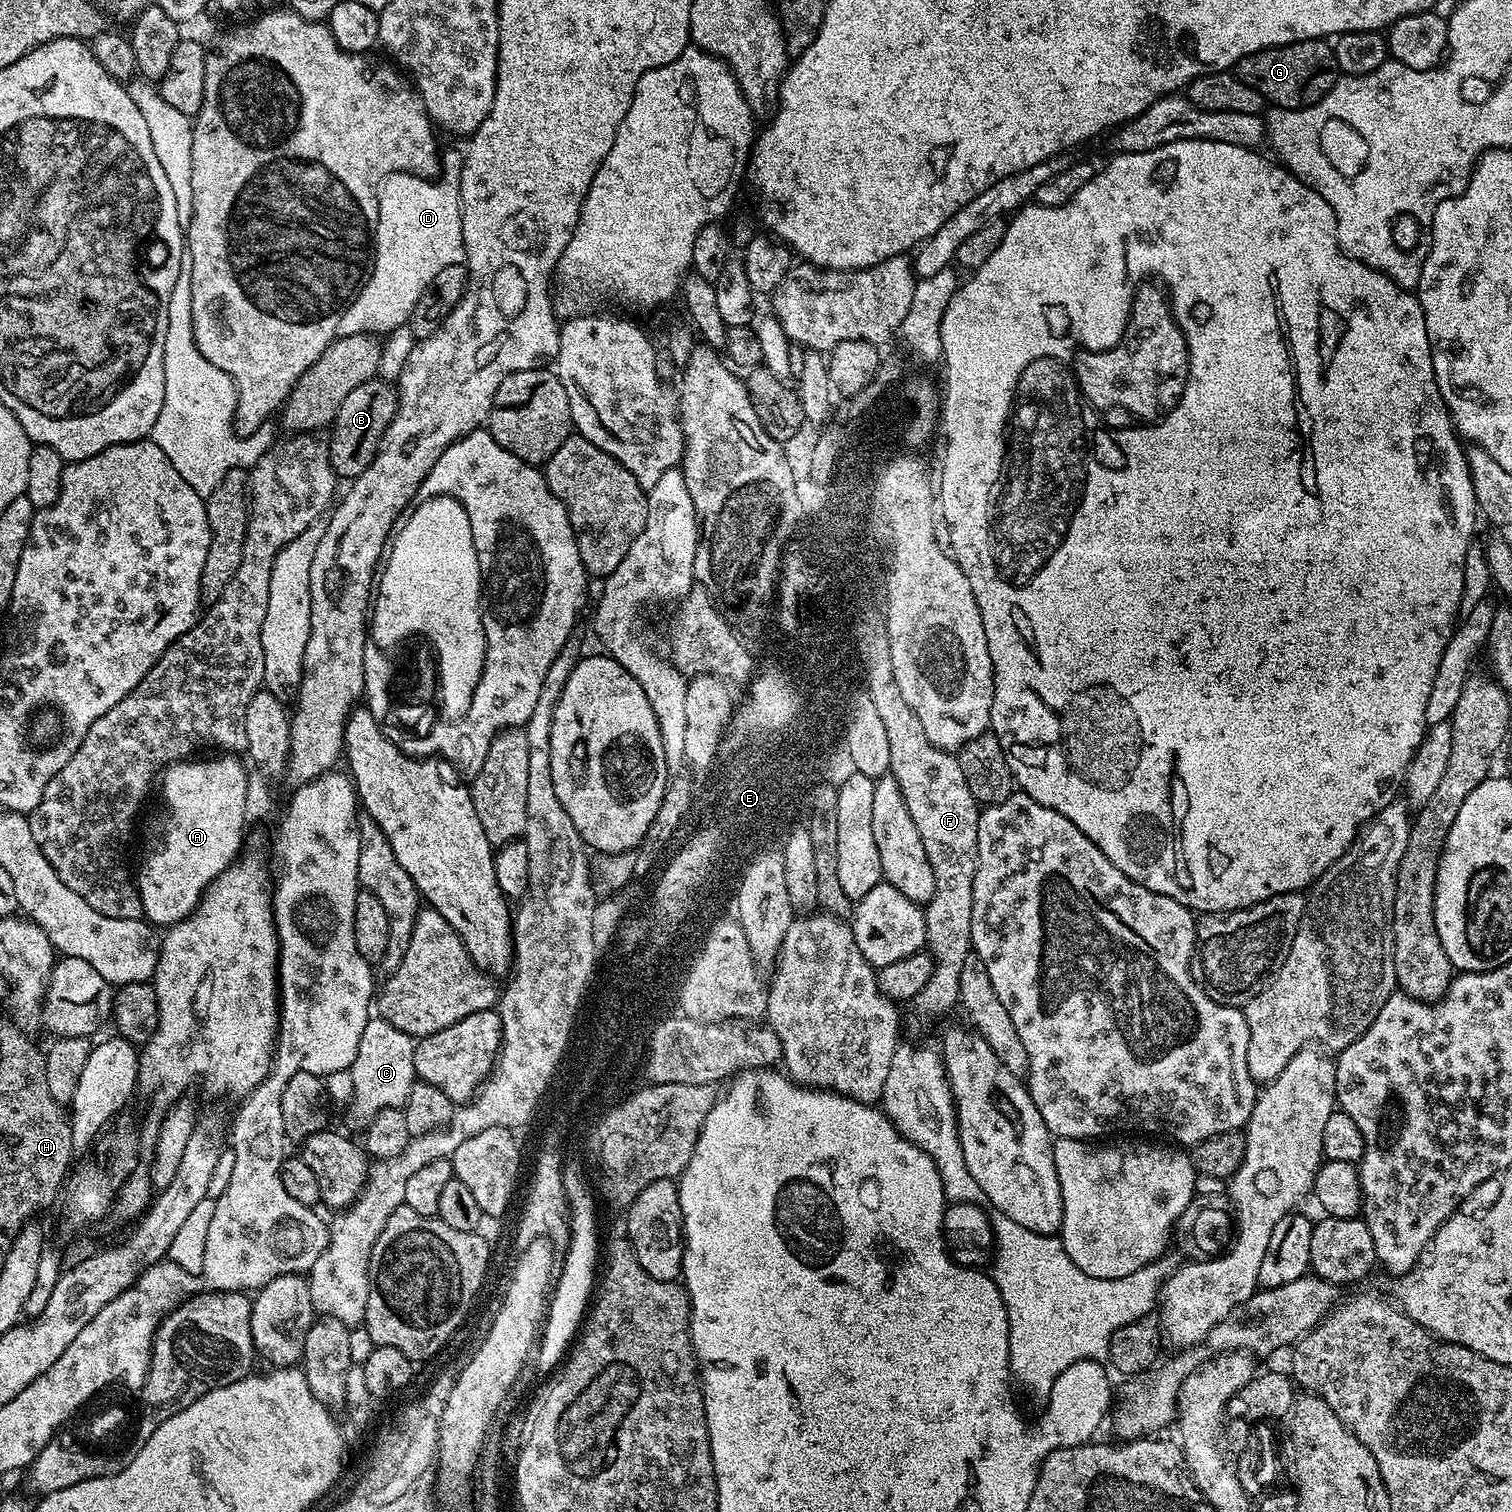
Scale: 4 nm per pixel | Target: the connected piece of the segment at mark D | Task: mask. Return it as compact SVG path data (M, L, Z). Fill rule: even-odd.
M445 149L441 153L441 170L436 181L410 172L392 172L377 189L378 222L373 229L373 265L358 298L347 308L339 322L338 334L352 336L368 334L386 336L405 325L418 298L441 270L463 263L465 244L462 242L461 178L464 155L461 149Z

